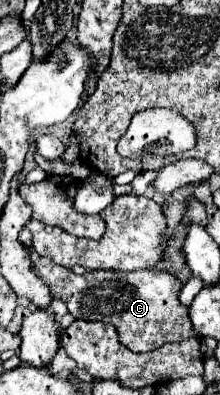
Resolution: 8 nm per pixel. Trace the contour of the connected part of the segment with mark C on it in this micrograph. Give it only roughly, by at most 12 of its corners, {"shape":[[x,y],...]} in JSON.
{"shape":[[32,270],[74,318],[130,350],[194,336],[168,272]]}

